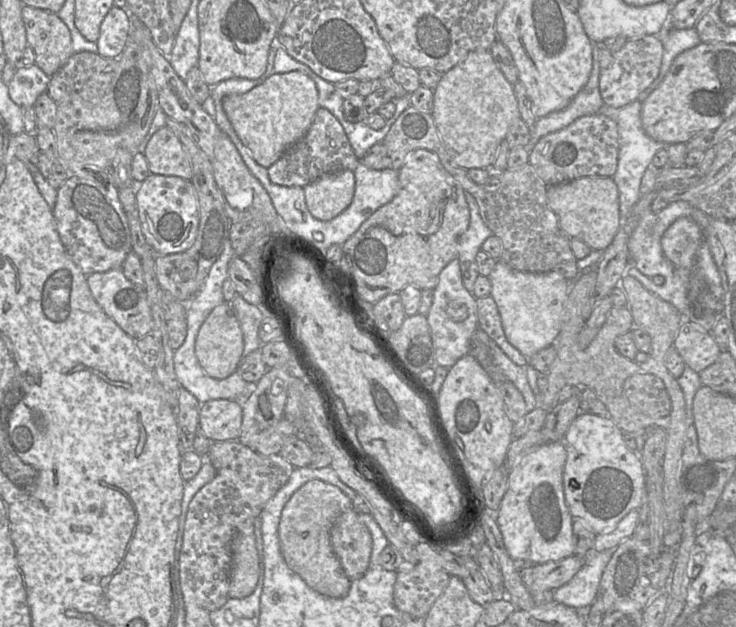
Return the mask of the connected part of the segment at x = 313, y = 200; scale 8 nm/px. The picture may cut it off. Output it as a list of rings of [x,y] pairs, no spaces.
[[[348,169],[332,172],[303,188],[311,215],[321,221],[330,221],[351,204],[355,191],[355,175]]]

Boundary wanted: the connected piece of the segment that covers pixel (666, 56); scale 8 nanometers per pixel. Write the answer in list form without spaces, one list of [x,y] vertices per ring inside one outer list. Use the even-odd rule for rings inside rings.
[[[669,23],[663,29],[663,33],[658,36],[663,44],[663,57],[658,77],[643,91],[638,100],[642,103],[660,85],[665,75],[669,71],[673,60],[685,50],[694,48],[701,43],[695,28],[676,29]]]

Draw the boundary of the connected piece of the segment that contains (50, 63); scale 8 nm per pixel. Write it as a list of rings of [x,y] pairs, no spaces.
[[[23,5],[27,43],[35,53],[35,64],[53,76],[73,54],[67,25],[56,13]]]

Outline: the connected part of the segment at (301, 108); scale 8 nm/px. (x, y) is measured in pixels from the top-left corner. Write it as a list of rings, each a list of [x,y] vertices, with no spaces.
[[[299,71],[272,74],[247,93],[225,96],[222,106],[242,143],[265,168],[305,136],[320,107],[315,82]]]

